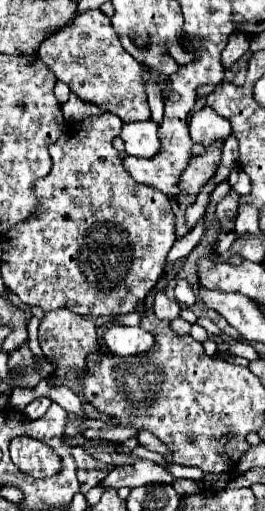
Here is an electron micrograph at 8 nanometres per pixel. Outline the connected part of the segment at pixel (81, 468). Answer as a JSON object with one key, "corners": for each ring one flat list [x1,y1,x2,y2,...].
{"corners":[[77,446,71,450,71,456,75,458,77,464,77,480,81,484,81,494,87,494,93,486,97,486,109,472,113,466,107,466,95,458,91,458,85,448]]}

